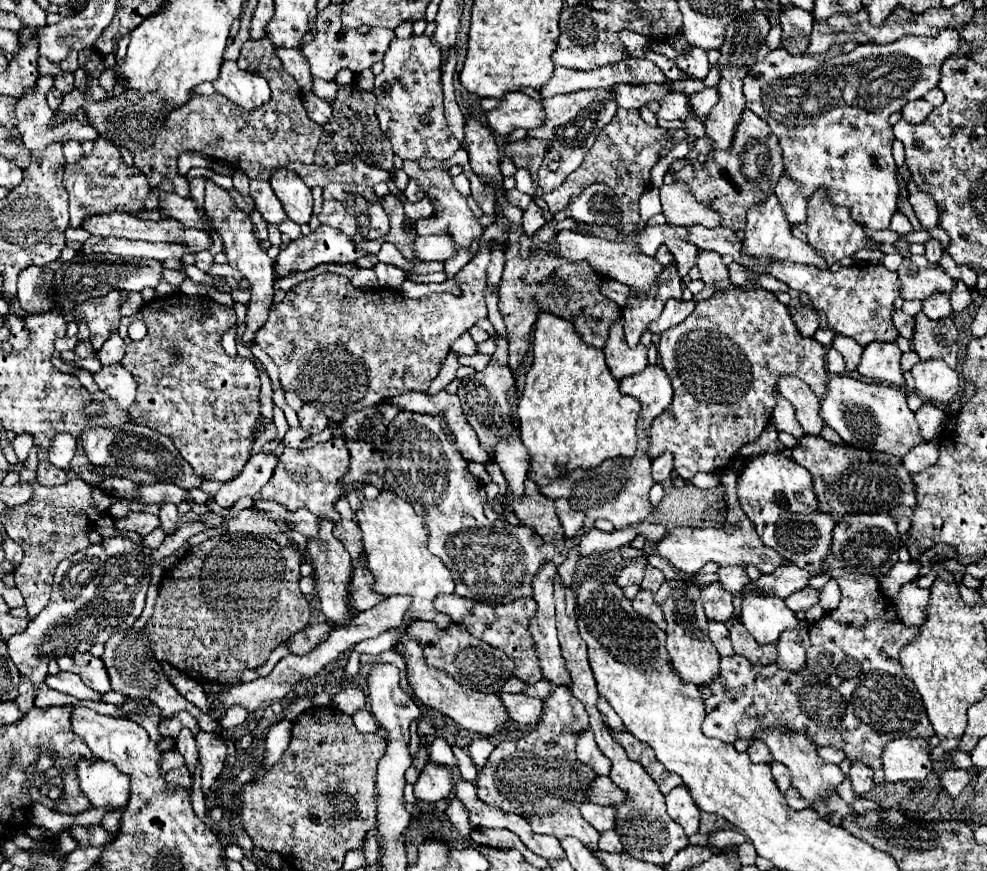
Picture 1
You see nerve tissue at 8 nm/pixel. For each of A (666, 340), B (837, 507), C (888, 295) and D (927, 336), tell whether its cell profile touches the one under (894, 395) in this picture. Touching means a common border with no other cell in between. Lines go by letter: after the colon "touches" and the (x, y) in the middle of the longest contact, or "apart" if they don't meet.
A: touches (826, 387)
B: touches (873, 451)
C: apart
D: apart

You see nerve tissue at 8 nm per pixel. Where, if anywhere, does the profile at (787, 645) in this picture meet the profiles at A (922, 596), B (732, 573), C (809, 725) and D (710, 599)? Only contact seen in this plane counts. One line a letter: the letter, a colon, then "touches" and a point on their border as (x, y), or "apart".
A: apart
B: apart
C: touches (805, 660)
D: apart

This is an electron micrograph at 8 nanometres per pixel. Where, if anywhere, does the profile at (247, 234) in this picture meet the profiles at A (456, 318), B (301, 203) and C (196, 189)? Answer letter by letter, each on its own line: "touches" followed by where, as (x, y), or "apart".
A: touches (263, 324)
B: apart
C: touches (204, 194)

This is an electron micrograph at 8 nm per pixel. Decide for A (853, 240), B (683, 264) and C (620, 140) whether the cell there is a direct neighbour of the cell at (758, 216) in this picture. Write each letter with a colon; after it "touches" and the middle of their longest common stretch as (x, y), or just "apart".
A: touches (819, 253)
B: apart
C: apart

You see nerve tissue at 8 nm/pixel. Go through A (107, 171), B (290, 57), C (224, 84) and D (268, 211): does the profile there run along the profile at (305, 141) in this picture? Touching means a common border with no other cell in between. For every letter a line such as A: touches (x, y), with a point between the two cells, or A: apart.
A: touches (143, 175)
B: touches (287, 71)
C: touches (253, 108)
D: touches (259, 179)

